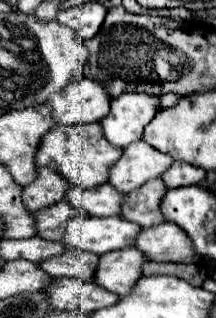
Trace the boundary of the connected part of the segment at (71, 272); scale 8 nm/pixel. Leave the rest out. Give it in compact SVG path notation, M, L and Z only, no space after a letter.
M71 248L69 252L65 252L65 256L55 256L53 260L47 260L39 266L45 268L45 272L49 272L53 278L79 278L83 282L93 282L97 262L97 254Z

